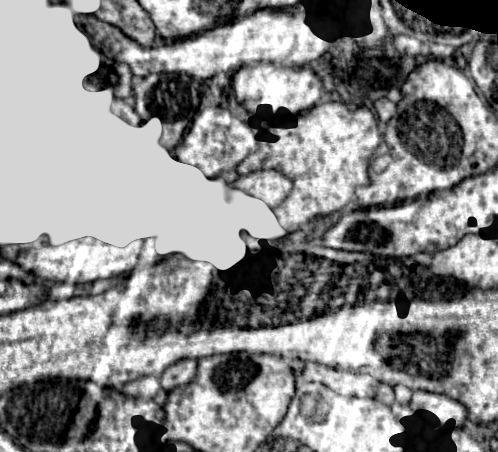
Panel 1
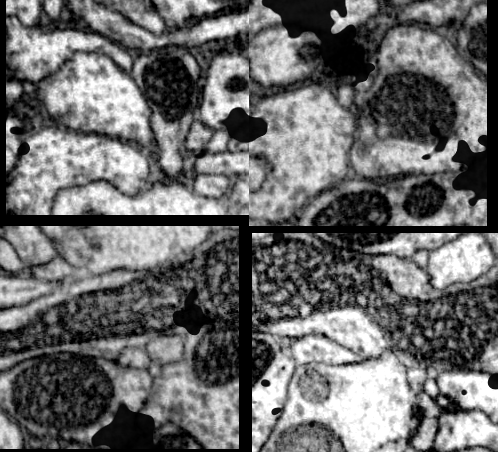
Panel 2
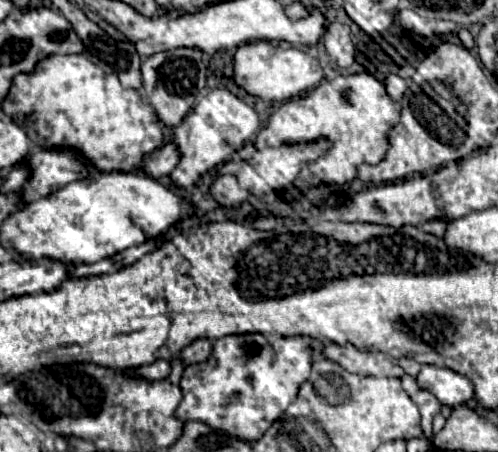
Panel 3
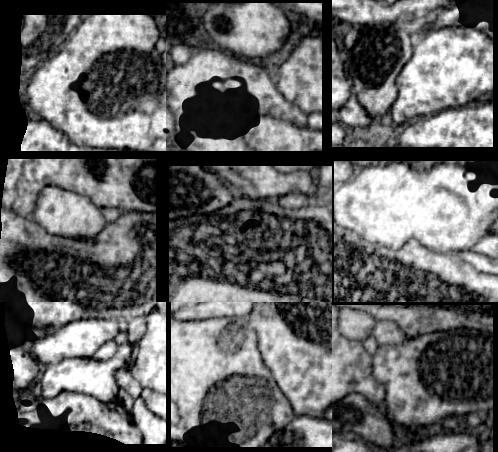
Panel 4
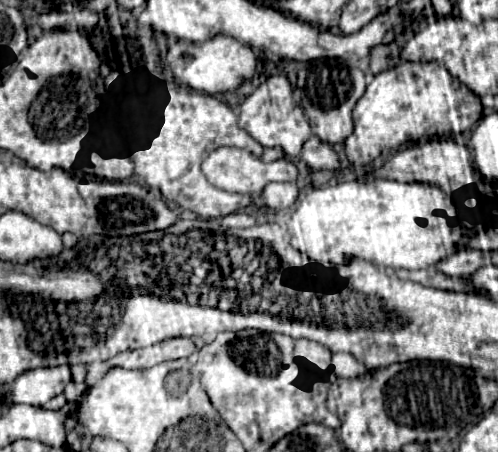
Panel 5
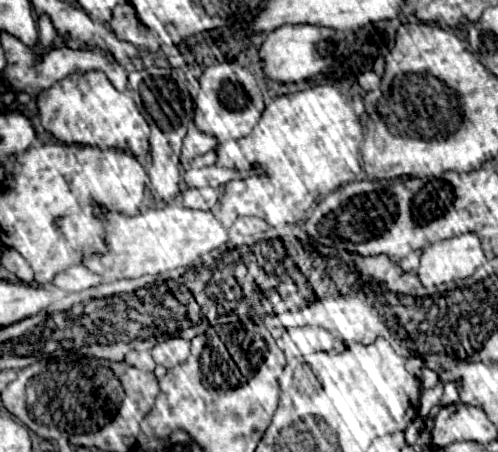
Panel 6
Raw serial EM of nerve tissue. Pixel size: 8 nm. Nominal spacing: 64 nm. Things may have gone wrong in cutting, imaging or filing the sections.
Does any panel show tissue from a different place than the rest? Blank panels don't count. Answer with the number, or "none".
none

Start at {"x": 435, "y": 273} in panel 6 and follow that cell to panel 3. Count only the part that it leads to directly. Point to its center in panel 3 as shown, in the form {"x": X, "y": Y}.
{"x": 496, "y": 236}

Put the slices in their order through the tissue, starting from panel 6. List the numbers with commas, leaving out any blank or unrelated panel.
6, 2, 4, 5, 1, 3

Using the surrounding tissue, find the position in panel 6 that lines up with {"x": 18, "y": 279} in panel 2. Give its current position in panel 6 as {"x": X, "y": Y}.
{"x": 28, "y": 283}

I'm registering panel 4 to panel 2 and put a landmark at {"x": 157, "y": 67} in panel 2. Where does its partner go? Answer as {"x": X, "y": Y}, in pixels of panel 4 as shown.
{"x": 389, "y": 41}

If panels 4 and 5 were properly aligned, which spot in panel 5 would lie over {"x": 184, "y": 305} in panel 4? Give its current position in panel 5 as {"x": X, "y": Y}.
{"x": 134, "y": 348}

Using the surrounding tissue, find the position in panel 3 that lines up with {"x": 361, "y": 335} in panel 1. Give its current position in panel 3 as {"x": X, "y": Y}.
{"x": 371, "y": 311}

